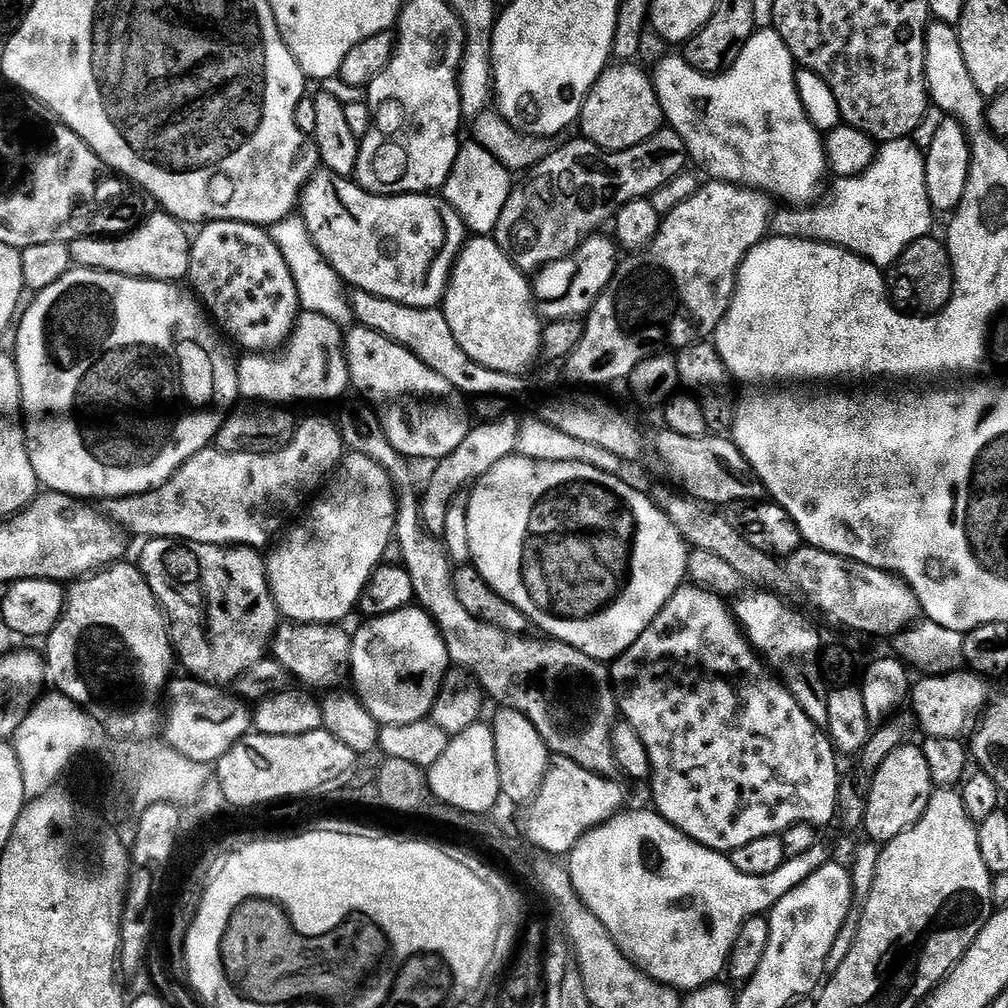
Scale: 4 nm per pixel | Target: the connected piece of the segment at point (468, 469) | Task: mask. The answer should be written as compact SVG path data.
M512 418L494 420L492 423L484 422L479 426L481 428L473 427L469 431L466 442L462 442L462 446L458 446L458 450L454 450L454 454L450 454L433 467L436 469L433 470L432 477L428 480L428 489L422 492L421 518L425 531L434 537L443 537L444 524L440 520L447 518L448 507L451 506L456 492L462 491L464 487L467 489L469 485L479 480L494 467L498 460L504 460L517 451L518 424L516 428Z

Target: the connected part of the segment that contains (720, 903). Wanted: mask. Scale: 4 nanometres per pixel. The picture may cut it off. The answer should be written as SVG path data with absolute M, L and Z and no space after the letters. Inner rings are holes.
M652 810L649 812L625 811L614 819L607 820L599 828L587 832L567 857L566 867L572 879L572 889L580 895L580 900L594 913L598 922L602 922L602 926L606 926L610 938L620 947L624 957L630 963L635 964L651 980L657 980L664 987L679 990L681 993L685 992L684 994L691 994L699 988L717 983L725 975L736 946L736 939L740 932L744 931L744 923L753 917L771 913L778 899L777 893L766 894L764 892L763 886L760 885L763 883L746 882L744 875L733 866L731 859L725 853L715 852L709 848L703 848L701 844L694 843L685 832L679 832L674 825L667 823L663 816Z

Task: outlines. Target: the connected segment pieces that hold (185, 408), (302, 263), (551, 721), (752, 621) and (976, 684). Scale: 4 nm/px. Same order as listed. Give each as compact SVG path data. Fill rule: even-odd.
M76 266L62 278L58 278L54 286L46 286L46 290L35 293L36 301L28 309L27 307L23 309L18 327L15 329L14 355L20 375L24 403L22 411L28 433L28 453L34 462L36 477L45 489L77 498L89 498L88 496L119 498L155 492L190 457L215 441L218 430L237 407L236 400L241 399L236 373L238 360L235 355L232 357L233 349L229 341L210 319L204 305L191 291L183 292L180 287L179 283L167 280L142 280L138 276L123 276L113 272L99 272L96 268Z
M296 214L288 216L285 220L271 225L270 235L278 250L282 250L282 258L286 258L286 266L290 266L290 274L296 283L301 309L305 312L322 314L341 326L351 325L354 317L349 297L346 294L344 297L346 285L318 250L303 219Z
M440 576L440 584L436 584L436 588L440 588L440 596L424 596L424 603L419 607L423 608L424 611L431 616L433 622L436 623L436 629L440 631L440 637L444 639L444 645L448 651L449 661L451 661L455 667L464 668L468 671L468 673L470 673L480 684L481 689L483 689L483 691L487 693L491 699L493 696L493 698L500 703L500 706L503 706L504 708L513 708L518 714L522 714L526 717L526 719L534 726L534 730L538 730L538 734L542 738L542 742L548 747L549 753L551 753L553 757L561 760L569 760L570 762L576 762L578 766L582 766L586 769L586 771L593 772L598 776L603 776L605 778L615 777L618 769L616 767L614 746L612 745L612 733L615 732L616 725L618 723L618 692L614 687L614 676L610 671L609 665L595 660L594 658L590 658L586 654L582 654L582 650L571 648L568 644L562 644L559 642L544 642L548 644L535 644L532 640L524 640L528 638L525 638L523 635L513 634L511 632L502 632L494 626L490 626L486 622L482 622L478 618L474 618L474 614L470 614L466 610L466 606L462 606L462 602L458 602L458 594L456 592L448 592L448 580L444 580L444 576Z
M752 590L741 595L734 604L737 624L744 629L753 648L766 661L767 667L782 681L790 695L814 723L828 723L828 693L825 673L822 671L822 643L820 632L800 612L788 605L787 599L773 596L763 590Z
M963 670L953 671L951 674L930 674L924 679L916 680L911 685L910 705L914 711L914 717L918 725L919 731L924 731L925 737L934 740L960 740L964 735L973 731L974 725L977 723L976 715L980 709L980 679L981 677L973 674L971 671Z

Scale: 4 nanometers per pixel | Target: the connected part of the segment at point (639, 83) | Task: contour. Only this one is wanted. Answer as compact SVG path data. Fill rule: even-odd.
M631 62L605 68L580 111L578 128L584 131L583 139L594 142L607 152L621 152L638 146L659 132L665 123L653 77L649 73L647 76L643 67L636 66Z

